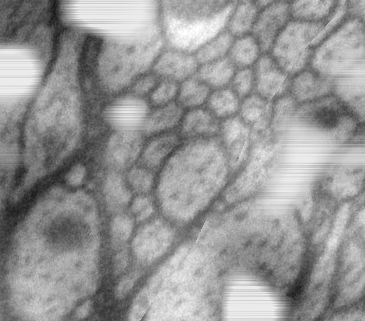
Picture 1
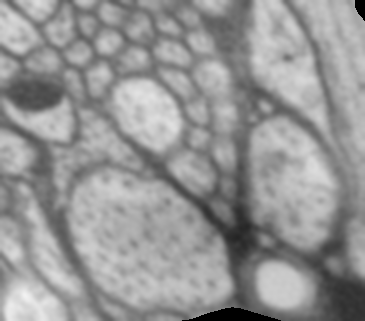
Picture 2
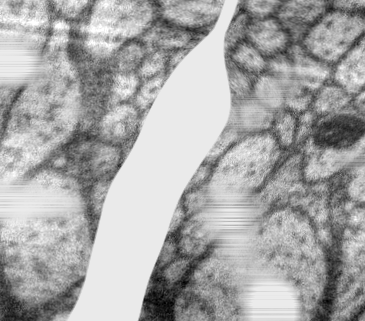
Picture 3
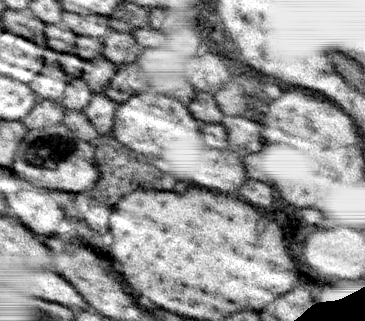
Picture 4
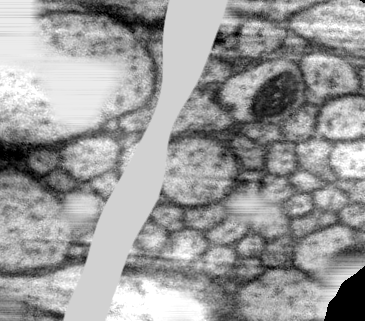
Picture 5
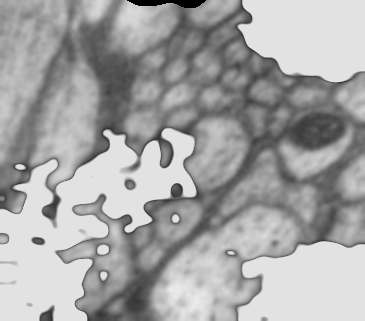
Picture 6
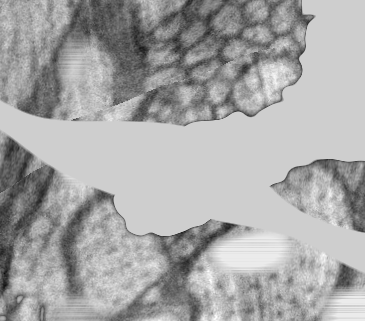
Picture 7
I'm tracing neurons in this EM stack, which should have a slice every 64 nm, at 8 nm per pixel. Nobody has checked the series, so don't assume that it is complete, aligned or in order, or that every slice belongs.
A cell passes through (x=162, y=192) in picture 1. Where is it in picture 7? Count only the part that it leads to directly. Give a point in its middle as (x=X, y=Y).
(x=267, y=95)

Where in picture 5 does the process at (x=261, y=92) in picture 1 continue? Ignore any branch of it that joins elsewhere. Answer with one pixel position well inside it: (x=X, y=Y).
(x=313, y=153)

